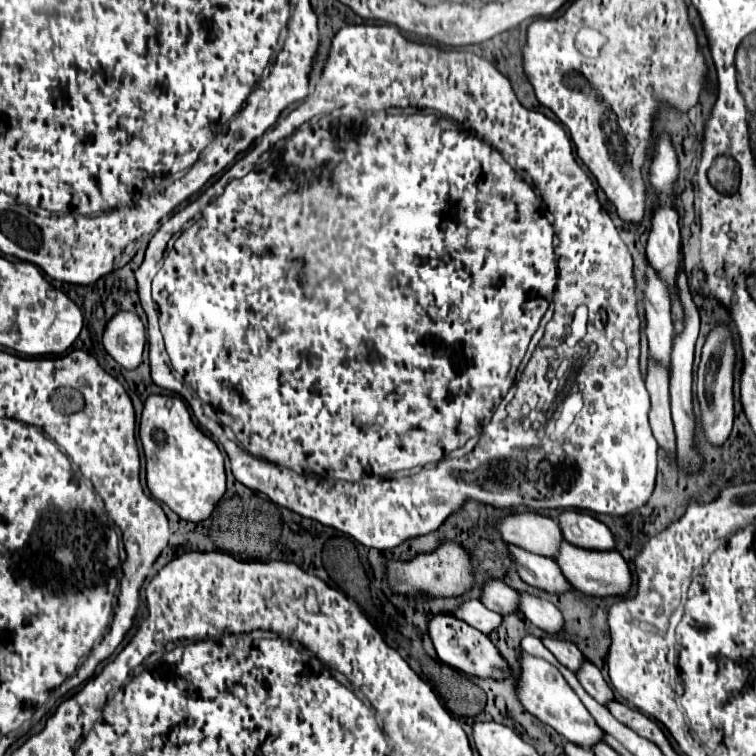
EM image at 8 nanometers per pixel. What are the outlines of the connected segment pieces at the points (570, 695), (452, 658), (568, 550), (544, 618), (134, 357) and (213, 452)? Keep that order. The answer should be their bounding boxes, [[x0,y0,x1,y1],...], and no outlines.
[[517,652,603,750],[429,614,509,680],[555,542,633,598],[519,594,565,636],[103,312,145,370],[139,396,225,520]]

